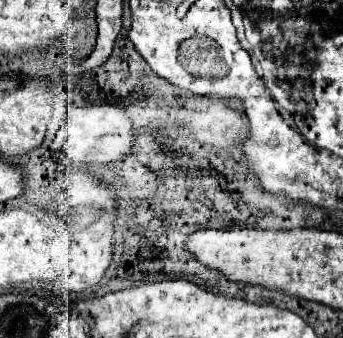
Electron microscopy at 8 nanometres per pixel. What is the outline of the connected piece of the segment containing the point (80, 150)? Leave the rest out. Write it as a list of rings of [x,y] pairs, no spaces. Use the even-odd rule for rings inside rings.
[[[92,105],[92,107],[74,107],[66,119],[66,131],[68,139],[62,147],[62,153],[74,163],[74,165],[92,165],[92,163],[110,163],[118,161],[122,155],[126,155],[134,143],[130,119],[128,115],[114,107],[114,105]],[[106,121],[108,121],[108,139],[106,139]]]

